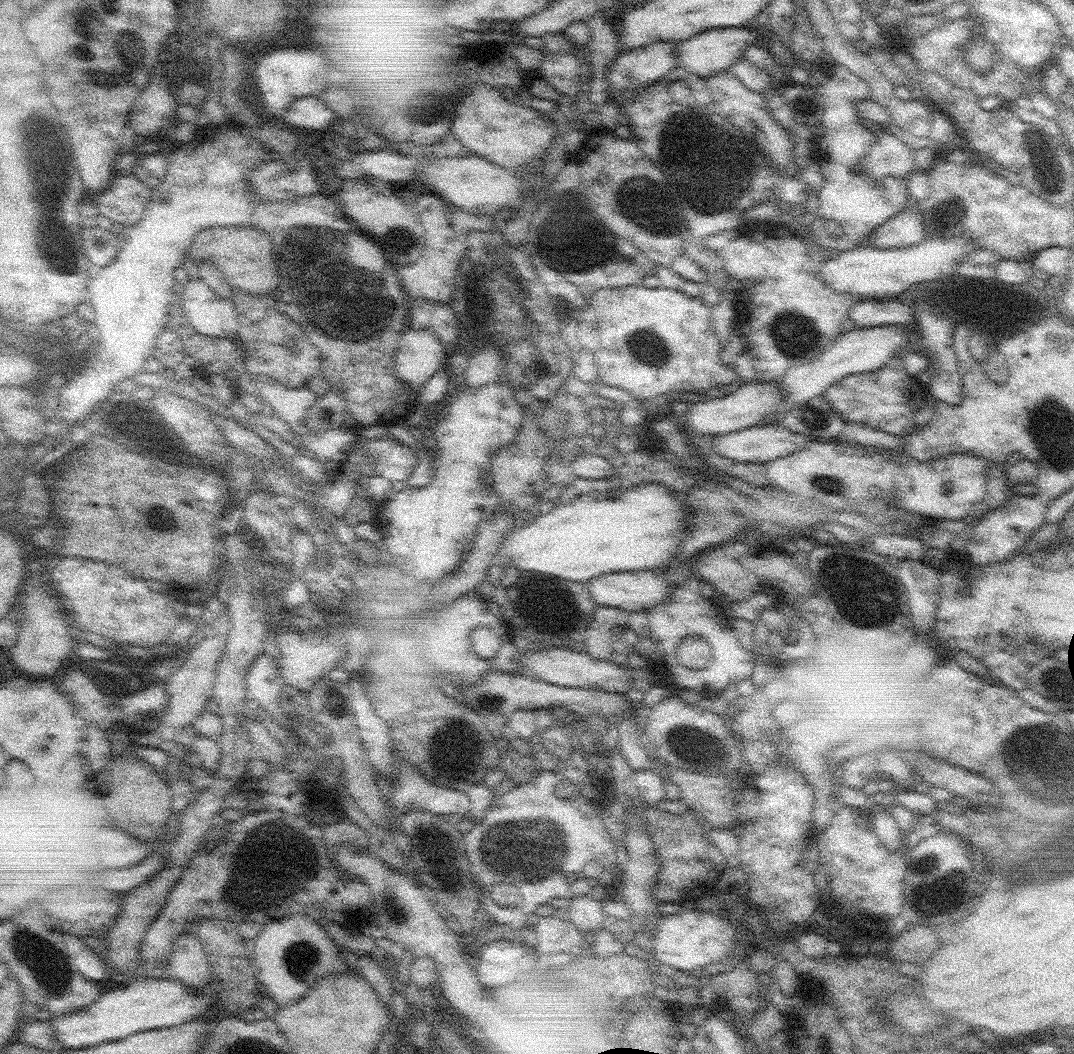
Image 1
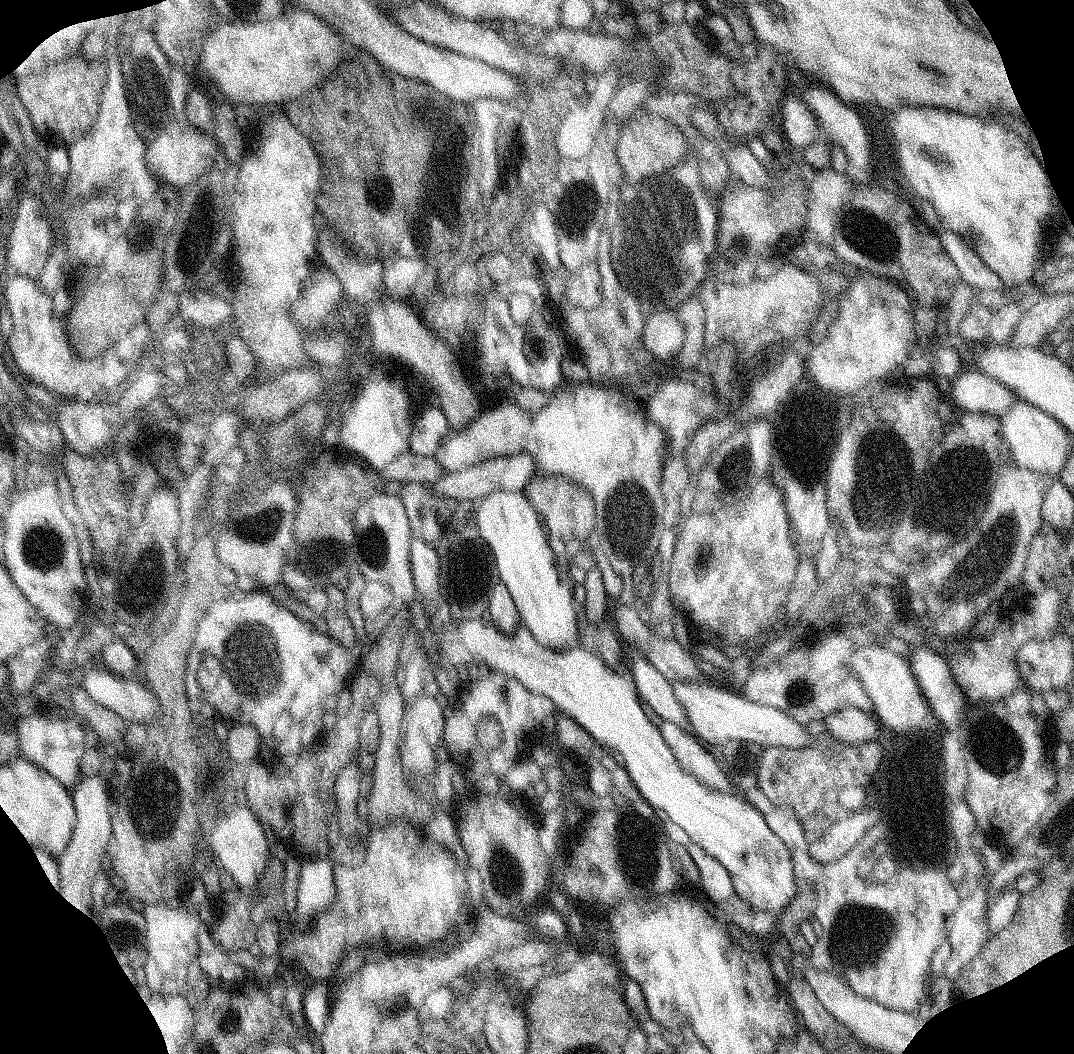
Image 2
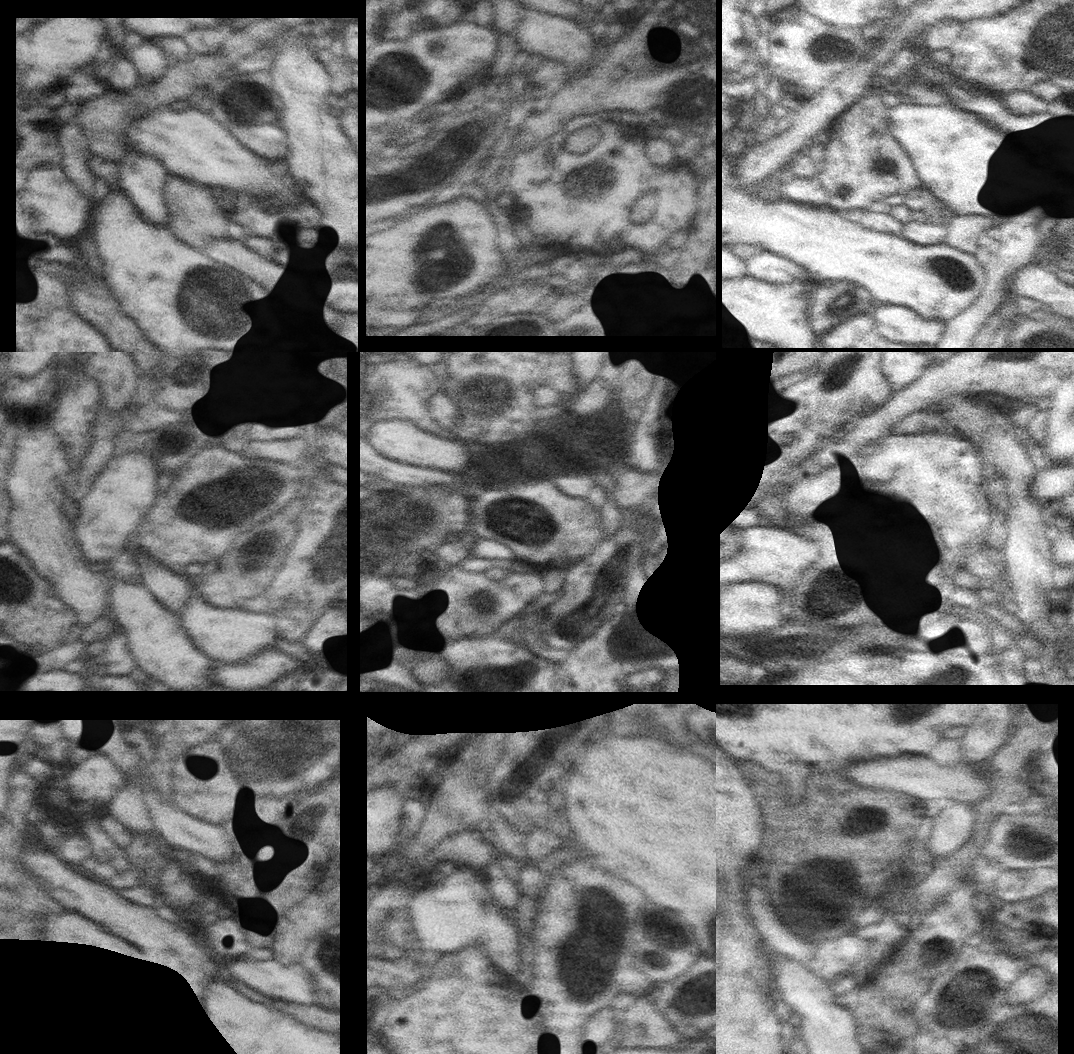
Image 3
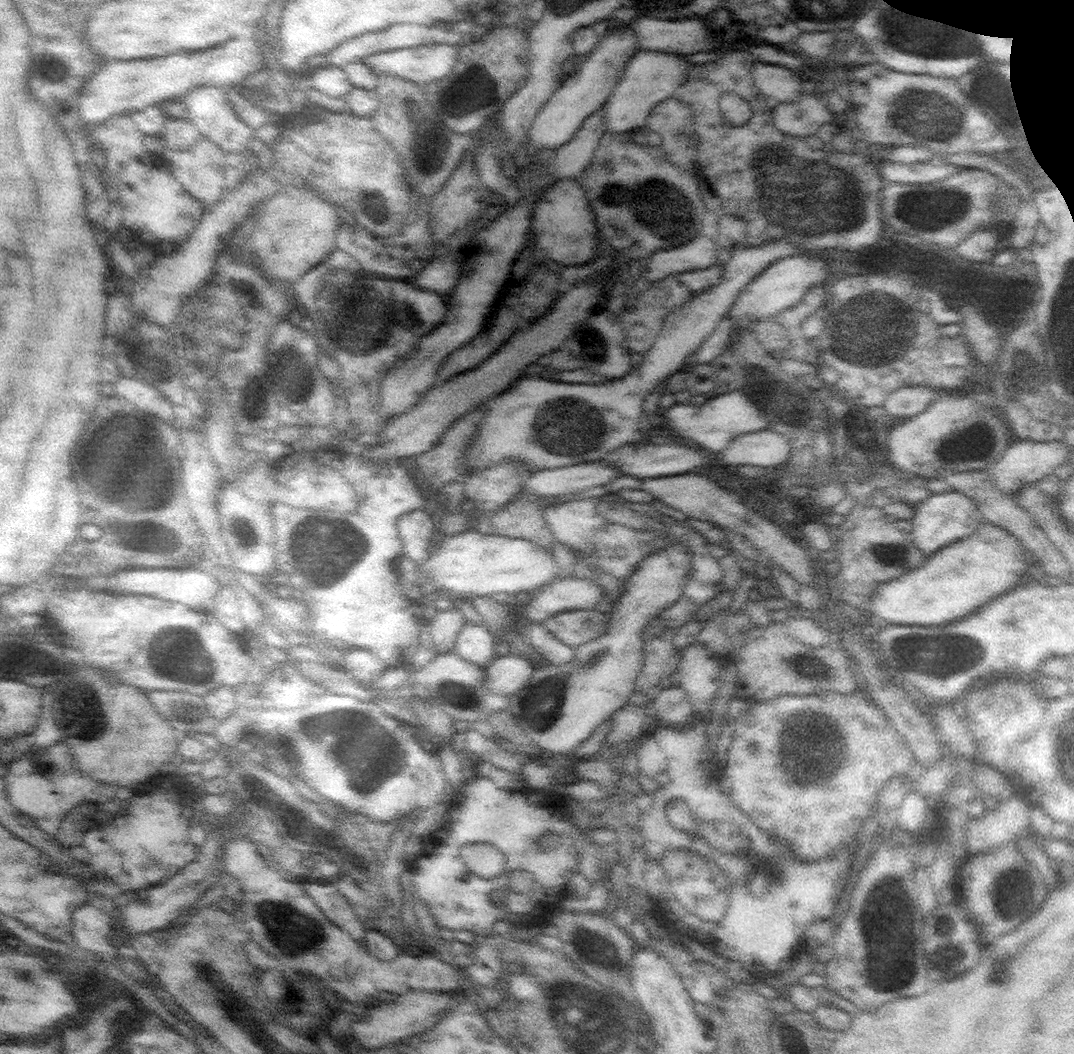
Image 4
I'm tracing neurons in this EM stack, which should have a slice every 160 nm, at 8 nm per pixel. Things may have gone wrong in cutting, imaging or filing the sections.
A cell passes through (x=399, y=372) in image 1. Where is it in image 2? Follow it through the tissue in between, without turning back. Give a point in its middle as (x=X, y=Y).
(x=663, y=336)

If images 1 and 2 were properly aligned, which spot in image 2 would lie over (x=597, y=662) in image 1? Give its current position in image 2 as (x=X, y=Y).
(x=447, y=627)

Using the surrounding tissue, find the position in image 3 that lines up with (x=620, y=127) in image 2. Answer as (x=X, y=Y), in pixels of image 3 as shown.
(x=157, y=751)

